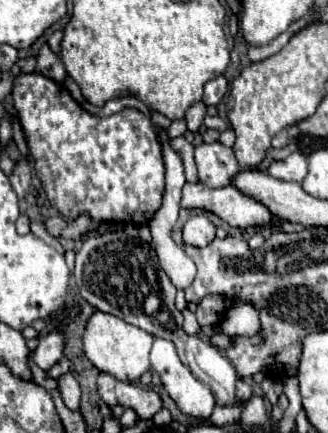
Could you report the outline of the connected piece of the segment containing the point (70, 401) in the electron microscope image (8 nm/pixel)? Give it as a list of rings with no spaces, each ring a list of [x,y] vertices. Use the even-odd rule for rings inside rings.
[[[66,372],[66,374],[62,374],[62,376],[58,378],[58,390],[60,390],[60,394],[62,394],[64,404],[66,404],[70,410],[76,410],[78,404],[80,404],[80,386],[78,386],[76,378],[74,378],[70,372]]]

